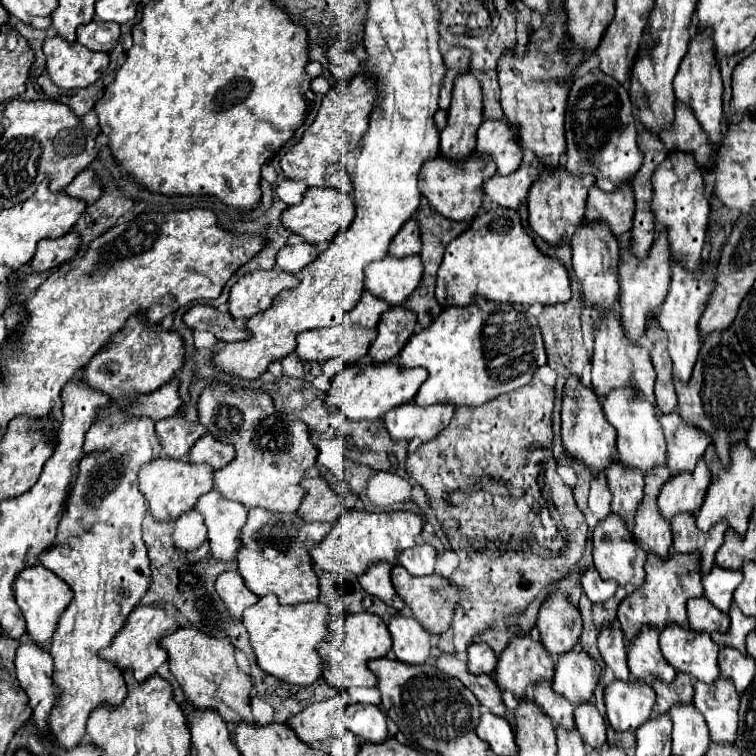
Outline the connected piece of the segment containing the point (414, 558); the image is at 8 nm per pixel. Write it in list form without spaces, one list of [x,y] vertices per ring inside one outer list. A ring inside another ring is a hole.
[[[420,543],[408,551],[400,553],[400,565],[416,577],[422,575],[432,575],[434,567],[436,567],[436,549],[428,543]]]

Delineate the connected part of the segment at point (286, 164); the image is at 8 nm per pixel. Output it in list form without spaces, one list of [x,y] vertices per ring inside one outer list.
[[[356,75],[348,85],[332,87],[314,119],[314,123],[306,129],[304,137],[282,157],[280,167],[286,179],[302,181],[308,187],[334,187],[346,195],[352,193],[352,183],[348,179],[344,157],[348,151],[358,147],[364,131],[368,129],[368,113],[376,103],[376,95],[370,89],[370,79],[364,75]]]

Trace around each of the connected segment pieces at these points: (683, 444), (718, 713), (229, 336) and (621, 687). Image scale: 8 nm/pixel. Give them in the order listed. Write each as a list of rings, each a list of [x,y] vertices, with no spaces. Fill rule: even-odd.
[[[676,411],[660,413],[658,421],[662,425],[666,445],[668,445],[668,469],[672,475],[694,471],[698,459],[704,455],[706,447],[712,443],[704,431],[686,425]]]
[[[716,679],[716,683],[696,683],[694,685],[694,707],[704,715],[710,729],[710,741],[716,745],[726,745],[736,741],[738,725],[738,693],[728,679]]]
[[[194,305],[184,313],[184,323],[192,331],[212,331],[218,341],[242,341],[248,339],[248,331],[236,323],[230,313],[222,313],[210,305]]]
[[[614,679],[604,691],[604,701],[610,727],[618,733],[636,733],[636,729],[650,719],[656,695],[646,683],[624,683]]]

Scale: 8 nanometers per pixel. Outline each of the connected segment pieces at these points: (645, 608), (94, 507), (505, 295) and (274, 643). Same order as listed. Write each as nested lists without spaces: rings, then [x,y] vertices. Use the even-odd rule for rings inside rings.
[[[672,553],[668,559],[656,559],[654,555],[648,555],[644,585],[620,603],[618,615],[616,615],[628,643],[646,625],[656,627],[660,631],[664,627],[672,625],[672,623],[686,627],[686,603],[688,603],[688,599],[702,597],[702,591],[704,591],[702,583],[700,583],[702,577],[700,577],[696,561],[698,561],[696,555],[676,555],[676,553]]]
[[[112,405],[110,413],[88,429],[84,453],[78,465],[78,479],[70,489],[66,511],[58,523],[54,545],[38,557],[46,569],[56,573],[74,591],[72,603],[62,613],[48,647],[54,659],[52,681],[60,689],[60,695],[48,715],[46,737],[54,747],[68,751],[84,743],[86,721],[96,707],[118,707],[126,697],[122,673],[100,651],[110,645],[128,613],[148,589],[150,561],[142,541],[146,503],[138,491],[138,471],[160,457],[162,449],[150,419],[126,419]]]
[[[496,207],[480,213],[468,231],[456,237],[442,259],[436,281],[436,301],[442,307],[466,307],[478,297],[496,303],[556,305],[570,299],[570,279],[564,265],[542,255],[522,229],[520,215]]]
[[[266,595],[256,605],[248,607],[242,619],[246,631],[250,633],[250,645],[258,667],[280,681],[302,687],[308,687],[320,679],[320,657],[316,645],[324,639],[328,621],[328,609],[318,601],[290,607],[280,605],[274,595]]]

